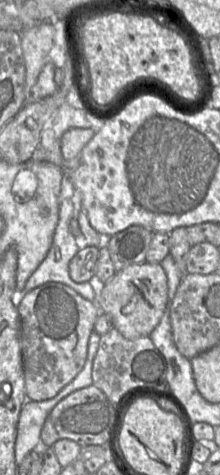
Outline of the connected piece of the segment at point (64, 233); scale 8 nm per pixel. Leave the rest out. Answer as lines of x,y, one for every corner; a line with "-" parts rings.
65,199
59,204
59,220
53,235
52,245
38,268
32,273
22,291
22,296
49,282
59,282
71,287
89,301
95,300
90,282
76,283
69,274
69,263
80,250
69,223
73,217
73,203

